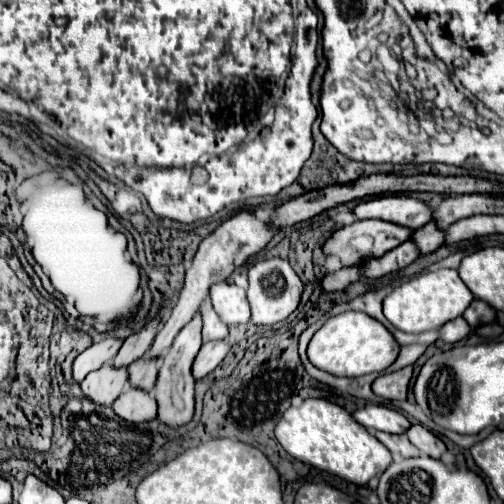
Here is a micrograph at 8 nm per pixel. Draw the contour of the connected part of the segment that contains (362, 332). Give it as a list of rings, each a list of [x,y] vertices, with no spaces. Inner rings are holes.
[[[348,310],[328,318],[308,344],[308,358],[316,368],[332,376],[346,378],[364,376],[370,372],[384,372],[396,360],[398,352],[400,346],[394,336],[378,320],[372,320],[370,316],[364,316],[356,310]]]

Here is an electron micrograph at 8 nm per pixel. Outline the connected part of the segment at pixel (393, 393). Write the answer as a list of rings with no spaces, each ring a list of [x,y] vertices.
[[[406,366],[402,370],[378,376],[372,384],[372,390],[376,396],[388,398],[388,400],[406,400],[410,378],[412,378],[412,366]]]

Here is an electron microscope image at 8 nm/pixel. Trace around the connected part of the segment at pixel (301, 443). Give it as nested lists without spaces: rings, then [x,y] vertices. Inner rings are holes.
[[[292,394],[290,402],[290,407],[276,424],[274,434],[292,458],[358,486],[364,486],[370,478],[380,476],[390,466],[392,456],[388,448],[338,404],[322,398],[303,399],[298,394]]]

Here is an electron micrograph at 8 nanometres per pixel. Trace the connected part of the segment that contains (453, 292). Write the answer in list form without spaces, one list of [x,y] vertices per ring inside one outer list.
[[[440,268],[440,270],[421,272],[410,278],[408,282],[394,288],[384,298],[384,316],[386,320],[402,330],[402,332],[426,332],[440,328],[444,322],[462,316],[468,304],[474,300],[472,292],[460,280],[456,270]]]

